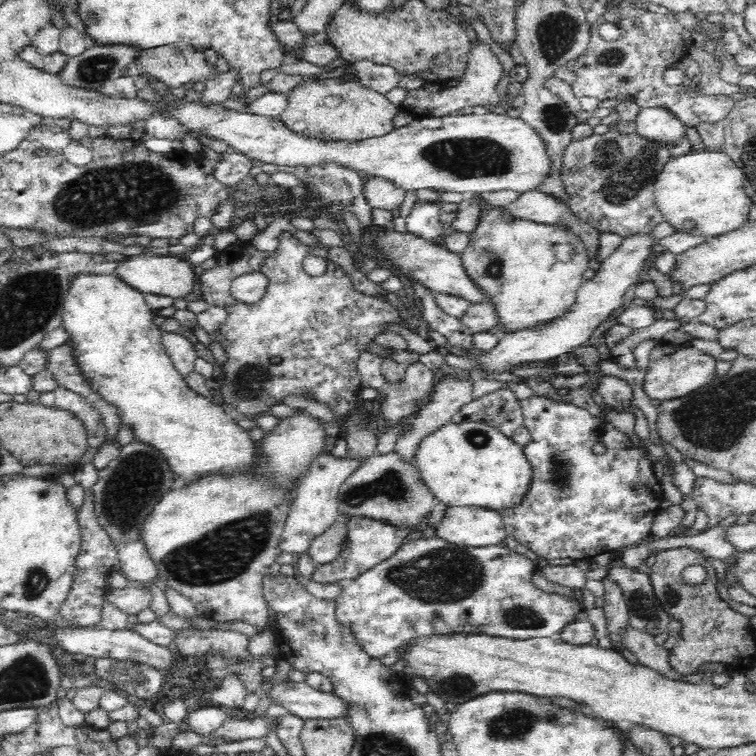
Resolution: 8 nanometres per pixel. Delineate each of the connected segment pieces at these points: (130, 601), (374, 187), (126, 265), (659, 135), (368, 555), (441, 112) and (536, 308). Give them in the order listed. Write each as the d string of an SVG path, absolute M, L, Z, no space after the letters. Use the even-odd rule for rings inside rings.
M129 584L125 588L106 586L103 588L101 597L103 604L123 612L126 616L132 616L150 606L151 595L149 592Z
M363 176L361 190L370 208L392 210L401 206L405 196L403 188L391 180L377 176Z
M144 254L143 256L132 256L120 260L114 266L112 272L114 279L120 281L130 289L144 294L156 294L159 296L170 296L171 298L180 298L188 295L198 276L194 275L193 266L188 261L172 256L154 256Z
M668 105L641 108L635 122L637 126L635 130L640 135L668 141L670 146L678 144L687 130L687 126Z
M352 515L350 518L350 542L348 542L348 546L342 550L342 554L334 562L315 567L314 580L324 584L345 583L354 577L360 576L360 574L374 568L384 560L392 558L413 531L414 528L410 528L408 525L398 525L398 523L392 523L392 521L386 519L378 519L378 517L368 515Z
M480 38L469 42L468 52L466 52L465 73L460 82L453 87L442 87L438 90L428 90L428 88L417 88L416 90L406 91L402 102L397 107L398 112L394 116L394 124L396 127L403 127L410 124L414 119L420 120L424 118L442 118L444 116L457 115L472 106L481 110L486 104L497 104L497 94L495 93L498 82L504 76L504 68L500 64L498 54L492 50L492 46Z
M482 204L481 214L482 220L470 233L469 243L459 256L466 277L474 283L484 301L496 310L496 319L498 319L496 327L502 330L499 336L538 331L568 317L583 284L582 276L588 268L586 249L582 247L579 238L574 234L563 232L555 224L532 224L521 220L510 220L501 212L501 208L483 212Z

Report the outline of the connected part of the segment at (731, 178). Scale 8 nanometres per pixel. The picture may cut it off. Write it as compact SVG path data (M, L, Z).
M691 148L682 156L669 160L655 182L655 203L664 215L665 221L678 232L694 235L716 236L730 232L748 220L753 200L746 194L744 175L741 168L725 152Z

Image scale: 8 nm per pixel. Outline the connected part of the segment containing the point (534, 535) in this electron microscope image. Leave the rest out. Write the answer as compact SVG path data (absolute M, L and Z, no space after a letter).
M531 397L520 401L520 408L523 426L531 434L524 453L534 467L534 482L520 506L499 512L507 536L533 550L538 557L595 560L603 559L616 548L633 546L652 533L655 517L665 504L661 480L656 478L651 461L633 447L624 433L572 403Z

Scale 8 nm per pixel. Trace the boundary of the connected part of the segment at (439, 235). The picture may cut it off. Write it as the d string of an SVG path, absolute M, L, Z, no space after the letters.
M416 204L405 218L406 230L428 242L442 243L447 228L439 221L440 213L438 204Z

